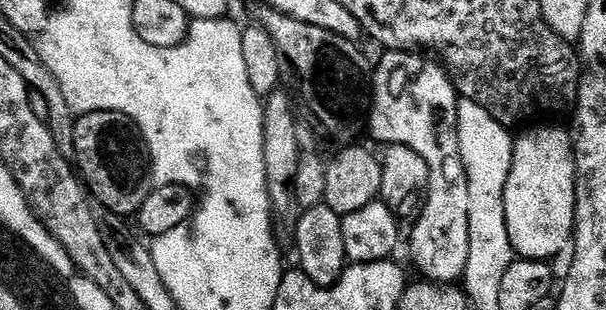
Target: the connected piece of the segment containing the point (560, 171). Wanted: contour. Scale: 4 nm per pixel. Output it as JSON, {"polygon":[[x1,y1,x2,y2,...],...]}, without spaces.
{"polygon":[[534,128,515,139,512,170,508,186,504,186,504,218,508,222,508,238,521,259,550,262,553,256,571,247,577,177,574,141,567,129]]}

